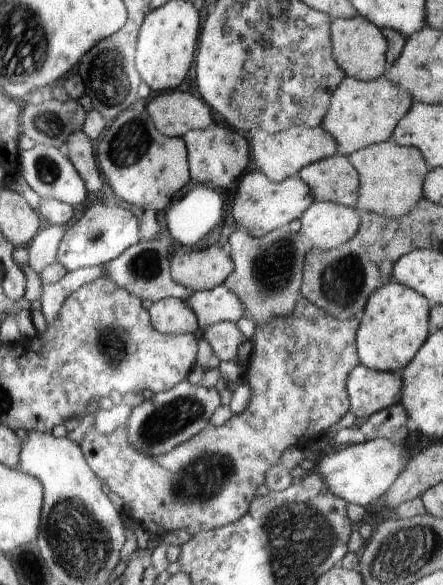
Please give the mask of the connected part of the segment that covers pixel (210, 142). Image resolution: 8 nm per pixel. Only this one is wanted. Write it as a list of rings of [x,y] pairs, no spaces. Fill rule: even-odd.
[[[212,122],[207,128],[189,130],[182,137],[188,150],[188,167],[193,182],[225,186],[229,182],[239,180],[245,168],[249,166],[251,150],[247,144],[248,136],[244,133]]]

